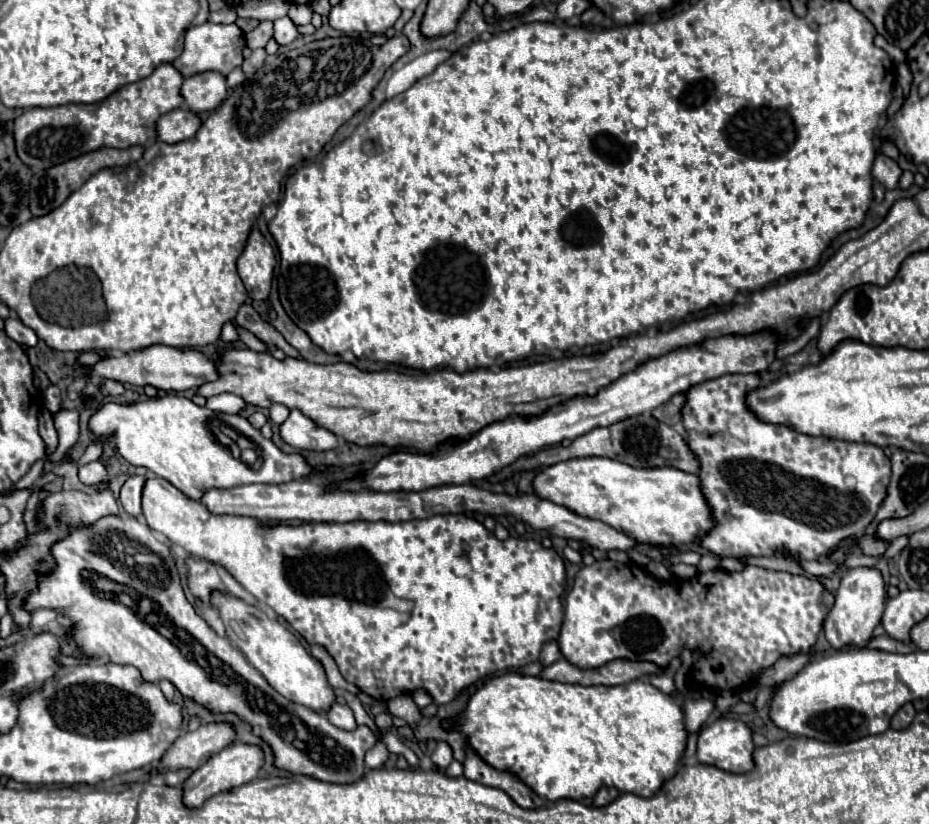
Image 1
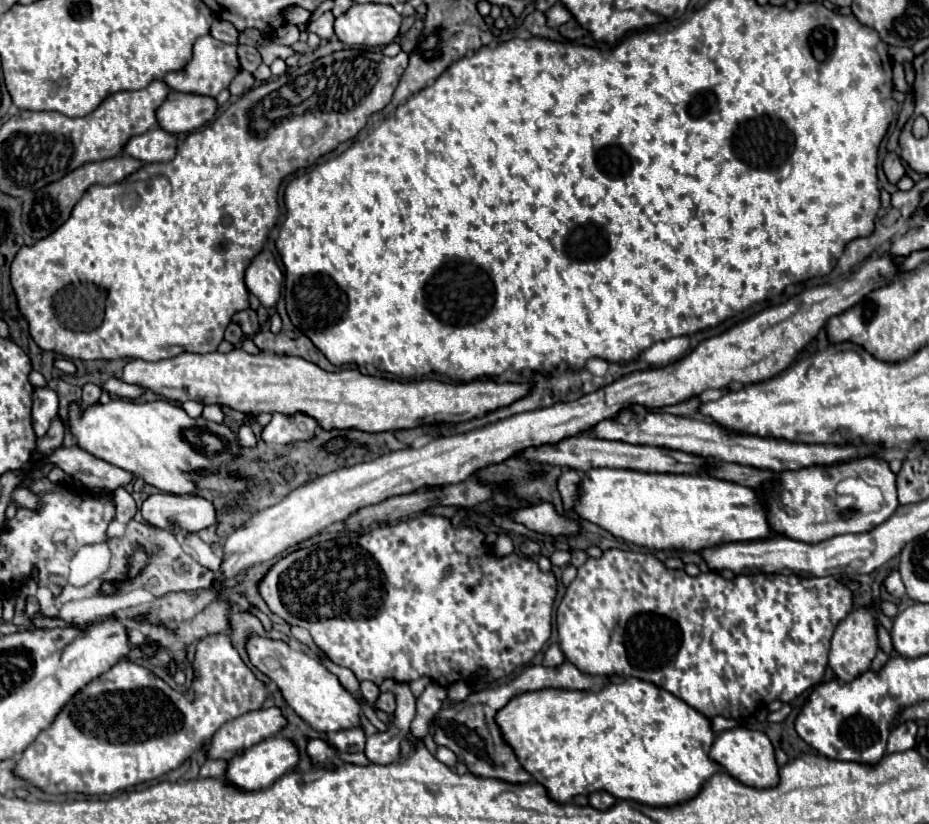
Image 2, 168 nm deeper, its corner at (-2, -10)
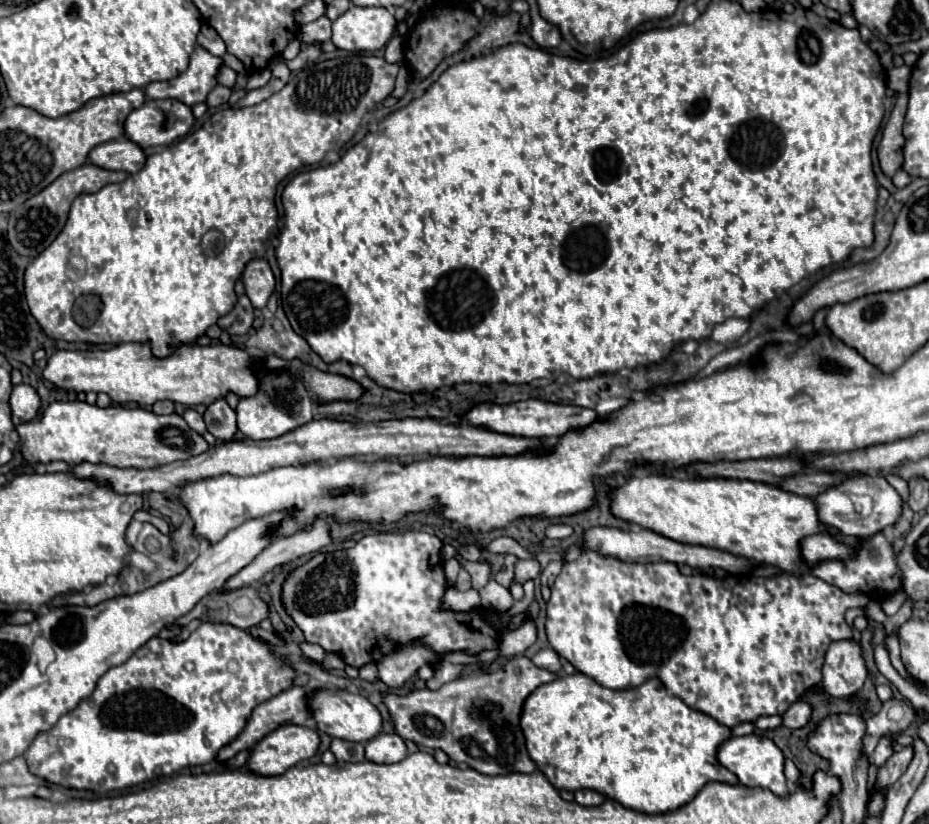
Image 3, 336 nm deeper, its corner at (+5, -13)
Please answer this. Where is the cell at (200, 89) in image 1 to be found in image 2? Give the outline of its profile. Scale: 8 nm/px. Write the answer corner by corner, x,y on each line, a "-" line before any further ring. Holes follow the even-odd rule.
170,91
156,109
156,121
162,131
180,135
204,127
216,113
216,101
202,95
184,95

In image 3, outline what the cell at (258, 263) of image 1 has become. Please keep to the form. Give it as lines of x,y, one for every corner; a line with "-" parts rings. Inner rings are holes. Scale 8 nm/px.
263,258
251,260
243,270
243,284
245,284
245,292
251,304
261,310
275,290
275,276
267,260

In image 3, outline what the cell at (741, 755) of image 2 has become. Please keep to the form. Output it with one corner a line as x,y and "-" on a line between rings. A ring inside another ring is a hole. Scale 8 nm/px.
747,734
747,736
731,736
727,738
719,750
717,750
719,762
731,770
741,784
751,786
751,788
765,788
771,790
777,796
787,796
787,782
783,774
783,752
765,736
757,734

